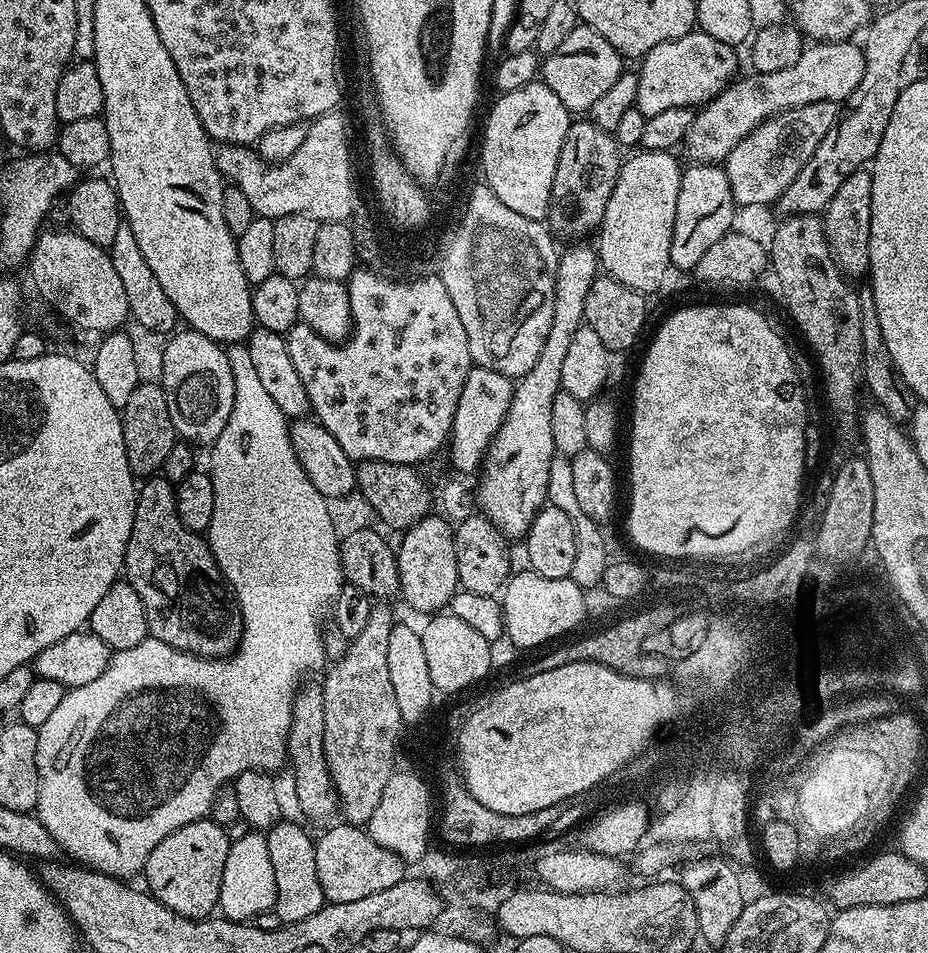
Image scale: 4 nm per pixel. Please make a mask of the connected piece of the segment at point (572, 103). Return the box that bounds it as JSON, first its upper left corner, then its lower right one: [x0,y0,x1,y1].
[542,26,626,114]

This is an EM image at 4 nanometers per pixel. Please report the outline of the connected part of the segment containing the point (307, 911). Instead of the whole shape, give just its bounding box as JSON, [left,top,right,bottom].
[259,818,326,928]

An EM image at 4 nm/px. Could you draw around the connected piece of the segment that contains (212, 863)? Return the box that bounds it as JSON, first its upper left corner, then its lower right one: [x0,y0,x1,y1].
[142,818,230,920]

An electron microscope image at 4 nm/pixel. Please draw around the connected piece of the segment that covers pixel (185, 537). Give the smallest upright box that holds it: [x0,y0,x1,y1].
[123,478,244,658]

